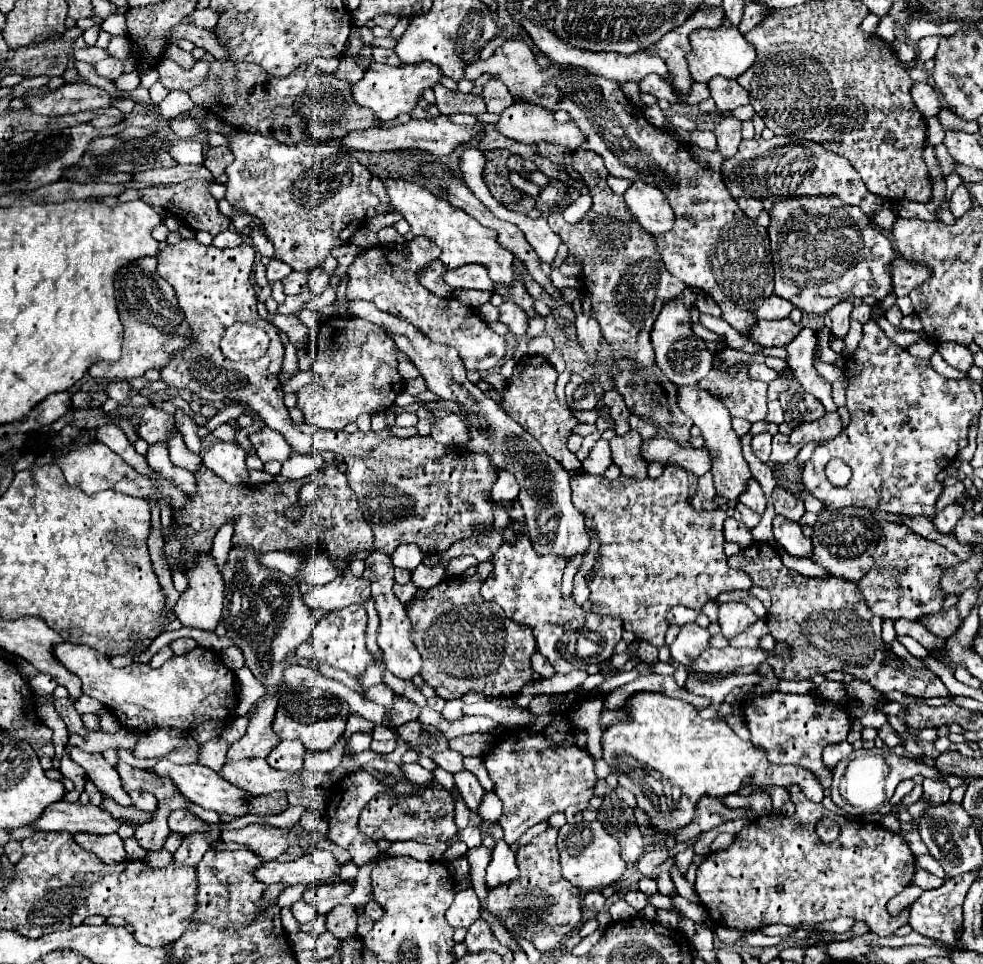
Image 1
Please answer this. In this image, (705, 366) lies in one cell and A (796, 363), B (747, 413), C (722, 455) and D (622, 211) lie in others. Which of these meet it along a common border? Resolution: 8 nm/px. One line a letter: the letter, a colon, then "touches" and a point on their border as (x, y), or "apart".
A: apart
B: touches (705, 376)
C: touches (686, 385)
D: touches (655, 320)

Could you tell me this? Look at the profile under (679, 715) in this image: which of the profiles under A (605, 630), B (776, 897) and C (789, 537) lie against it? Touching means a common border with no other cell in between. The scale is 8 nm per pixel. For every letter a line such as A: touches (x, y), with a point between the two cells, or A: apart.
A: apart
B: touches (804, 793)
C: apart

